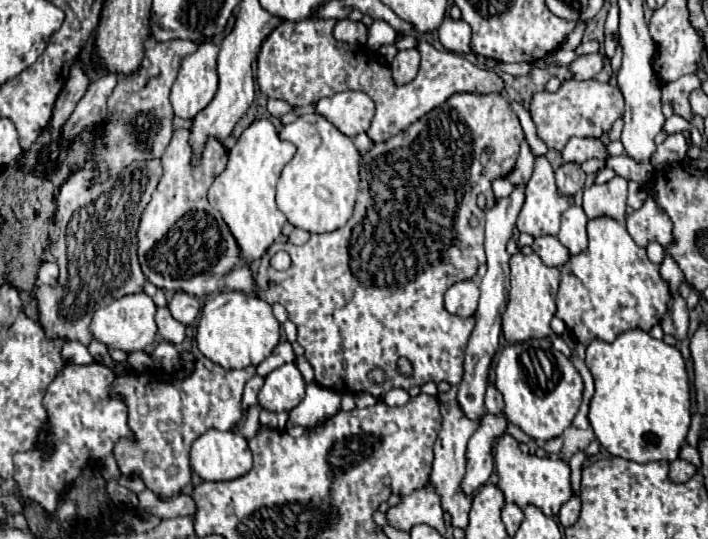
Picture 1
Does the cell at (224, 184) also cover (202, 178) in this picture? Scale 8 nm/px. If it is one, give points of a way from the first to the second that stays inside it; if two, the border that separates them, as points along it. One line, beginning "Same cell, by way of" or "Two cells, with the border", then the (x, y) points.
Two cells, with the border (229, 151), (228, 165), (224, 172), (210, 186), (207, 199), (221, 214), (223, 221), (230, 229), (231, 237), (234, 238)

